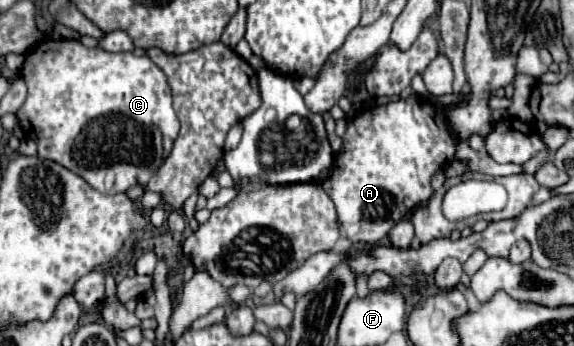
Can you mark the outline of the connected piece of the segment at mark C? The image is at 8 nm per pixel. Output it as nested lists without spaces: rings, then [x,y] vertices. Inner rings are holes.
[[[47,37],[27,55],[21,77],[29,89],[27,101],[17,111],[23,137],[37,143],[43,159],[67,167],[101,193],[125,193],[133,185],[145,185],[165,161],[165,151],[179,133],[167,77],[147,55],[107,53],[87,49],[79,41],[53,41]]]

